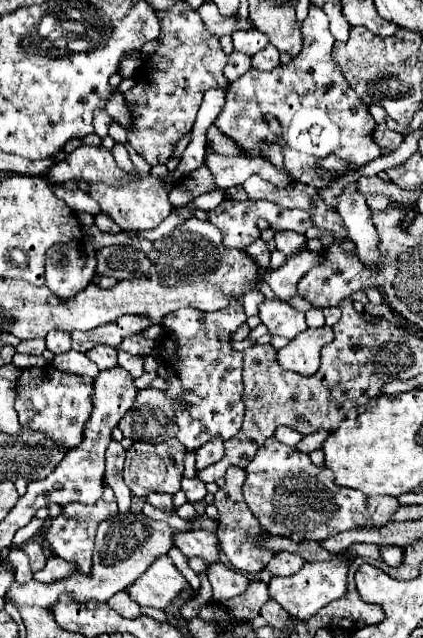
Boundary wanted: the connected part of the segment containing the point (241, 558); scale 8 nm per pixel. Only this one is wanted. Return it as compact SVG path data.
M229 467L227 475L225 475L225 487L221 487L215 493L215 503L213 505L219 511L217 537L219 537L221 549L227 555L233 569L243 571L243 573L259 573L261 569L267 567L267 563L275 557L275 553L271 549L263 547L263 529L261 529L261 525L257 523L255 515L249 511L249 507L243 499L243 491L241 491L243 481L245 481L243 469Z

